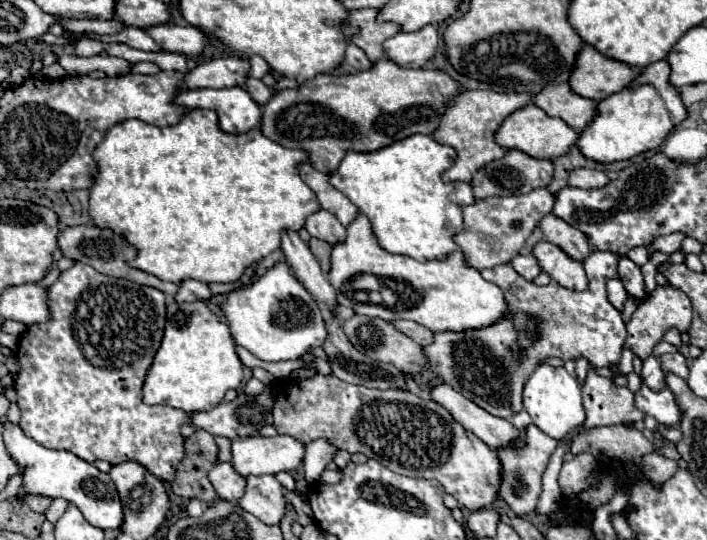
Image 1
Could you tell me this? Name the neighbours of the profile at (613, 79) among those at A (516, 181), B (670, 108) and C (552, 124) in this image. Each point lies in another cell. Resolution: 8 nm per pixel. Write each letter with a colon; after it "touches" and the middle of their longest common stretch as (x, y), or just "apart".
A: apart
B: touches (621, 89)
C: apart

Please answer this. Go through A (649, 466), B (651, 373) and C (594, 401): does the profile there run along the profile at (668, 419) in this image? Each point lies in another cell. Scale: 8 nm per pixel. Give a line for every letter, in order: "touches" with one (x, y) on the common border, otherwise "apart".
A: apart
B: touches (653, 389)
C: touches (636, 406)

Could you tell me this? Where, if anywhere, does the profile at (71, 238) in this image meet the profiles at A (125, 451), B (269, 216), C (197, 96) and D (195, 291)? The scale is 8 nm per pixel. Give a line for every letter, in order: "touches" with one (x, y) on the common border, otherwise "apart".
A: touches (123, 278)
B: touches (136, 254)
C: apart
D: touches (177, 290)

